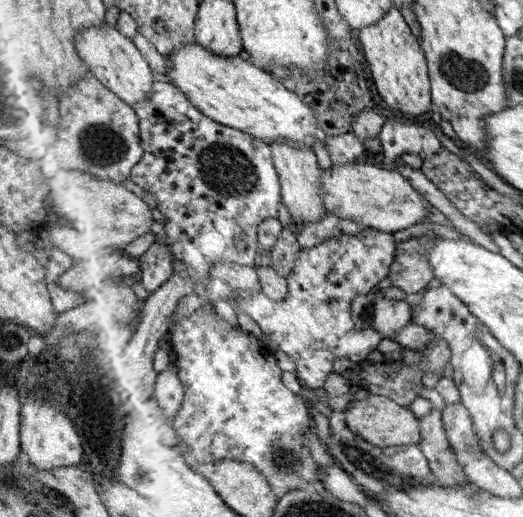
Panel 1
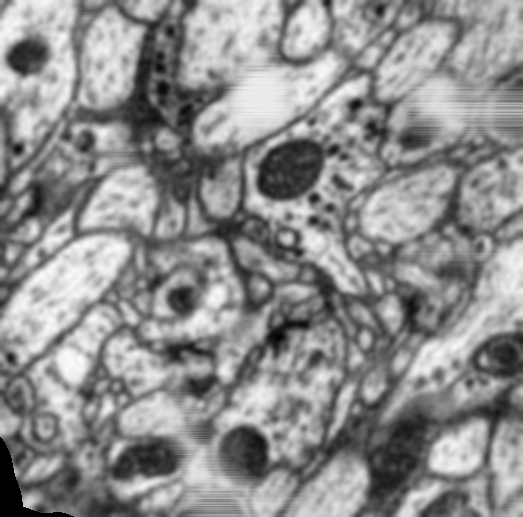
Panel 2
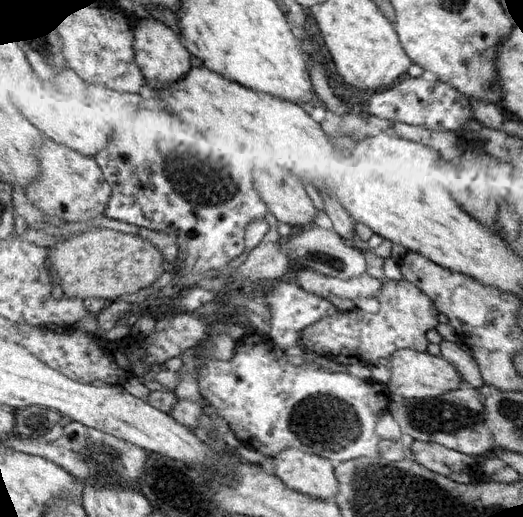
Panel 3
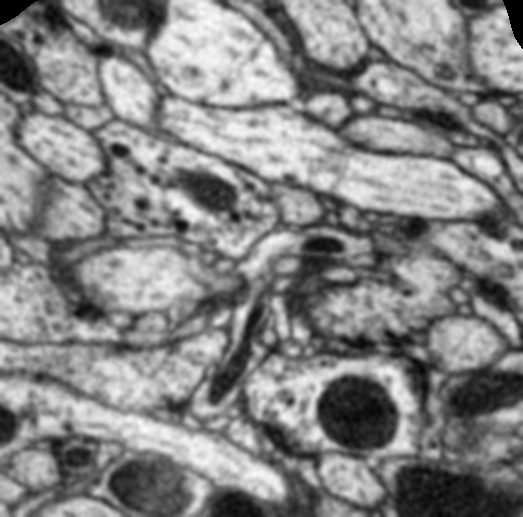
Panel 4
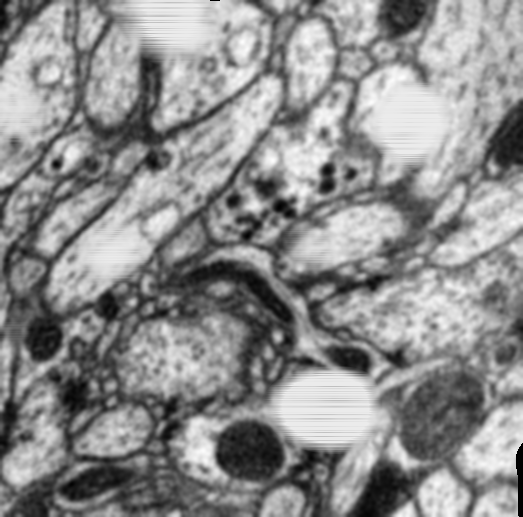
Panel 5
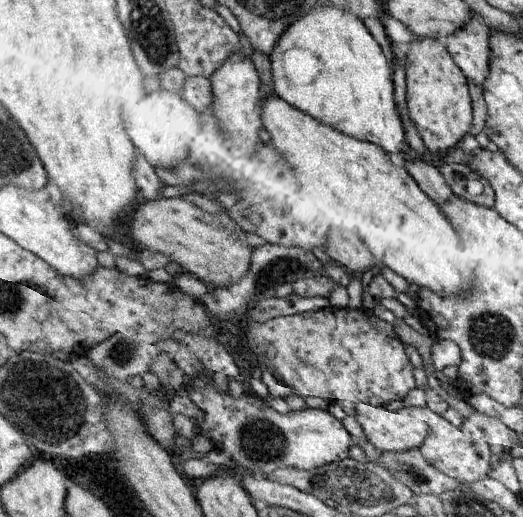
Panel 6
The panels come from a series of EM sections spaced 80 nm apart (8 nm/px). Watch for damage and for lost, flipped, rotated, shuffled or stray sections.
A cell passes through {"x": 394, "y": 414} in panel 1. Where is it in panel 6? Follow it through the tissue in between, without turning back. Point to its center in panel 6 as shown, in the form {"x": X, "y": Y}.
{"x": 390, "y": 425}

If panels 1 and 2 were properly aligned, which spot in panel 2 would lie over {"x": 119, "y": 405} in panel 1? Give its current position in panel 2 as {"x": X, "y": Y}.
{"x": 392, "y": 416}

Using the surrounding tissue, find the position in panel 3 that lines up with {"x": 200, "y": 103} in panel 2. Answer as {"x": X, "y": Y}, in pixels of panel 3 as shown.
{"x": 280, "y": 92}

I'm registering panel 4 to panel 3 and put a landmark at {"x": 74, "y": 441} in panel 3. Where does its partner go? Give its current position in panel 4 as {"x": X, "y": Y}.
{"x": 120, "y": 473}

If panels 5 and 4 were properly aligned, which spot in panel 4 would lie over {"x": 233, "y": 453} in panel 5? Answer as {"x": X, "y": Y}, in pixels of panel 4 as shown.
{"x": 376, "y": 409}

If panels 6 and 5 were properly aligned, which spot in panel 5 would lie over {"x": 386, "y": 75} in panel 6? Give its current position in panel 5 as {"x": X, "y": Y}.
{"x": 159, "y": 62}

